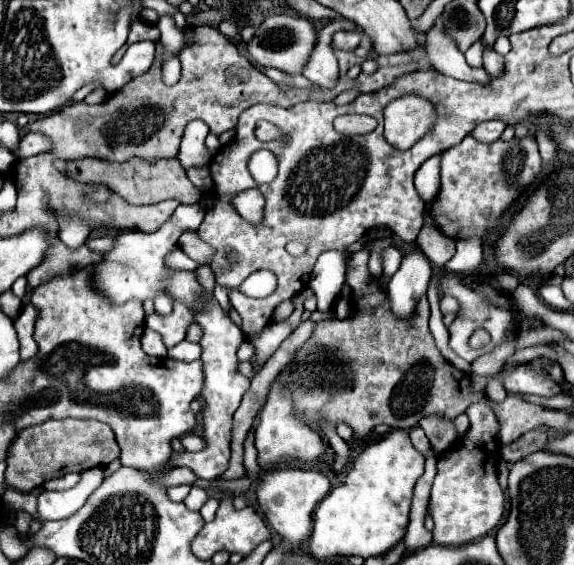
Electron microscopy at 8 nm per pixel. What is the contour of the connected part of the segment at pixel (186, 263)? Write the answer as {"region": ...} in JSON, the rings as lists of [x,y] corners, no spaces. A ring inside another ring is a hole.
{"region":[[[177,249],[177,251],[173,251],[171,255],[169,255],[169,265],[173,265],[173,269],[197,269],[199,265],[193,261],[193,259],[189,259],[181,249]]]}

